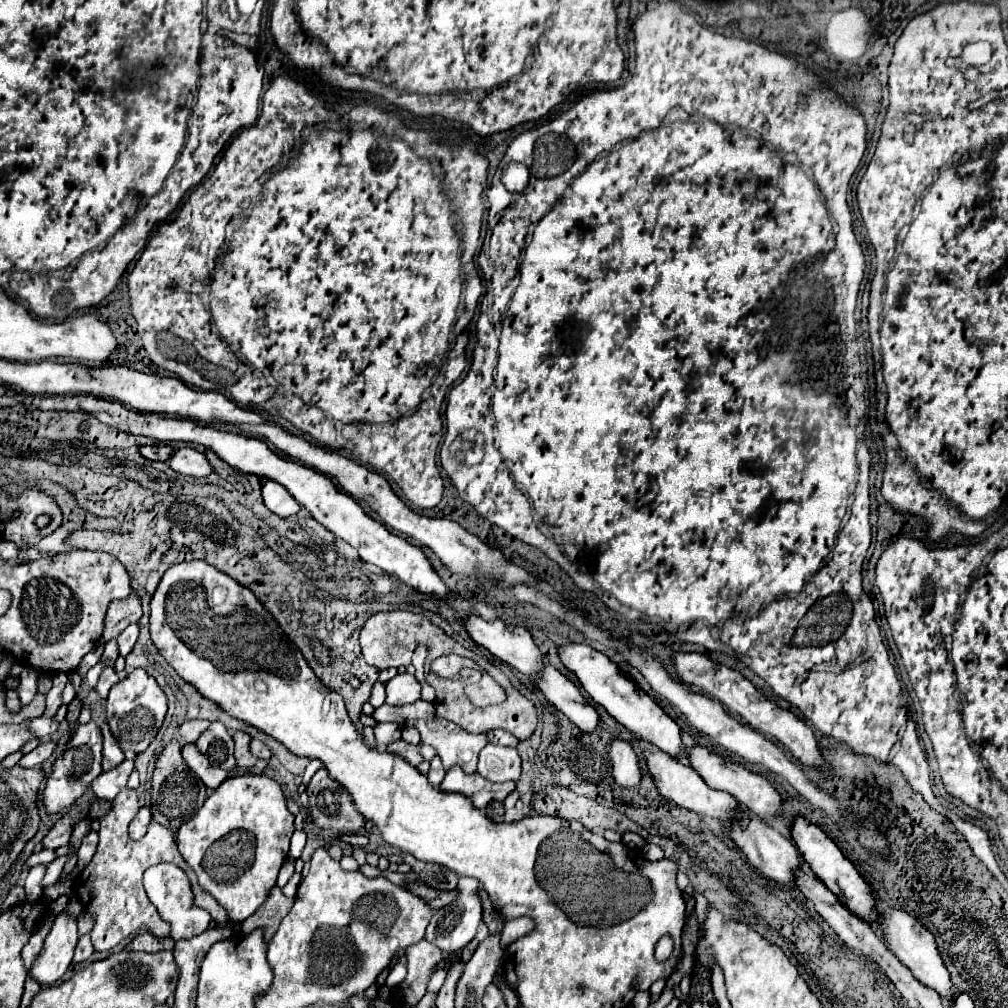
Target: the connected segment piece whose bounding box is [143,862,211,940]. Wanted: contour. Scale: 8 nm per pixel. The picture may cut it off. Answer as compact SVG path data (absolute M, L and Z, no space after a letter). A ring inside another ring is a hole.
M161 862L157 866L151 866L151 868L145 870L143 884L145 884L145 892L147 892L149 900L153 902L153 906L161 914L161 918L165 922L169 922L169 926L171 926L171 938L173 940L193 938L197 934L203 934L209 928L211 916L209 916L209 912L193 906L189 880L187 880L185 872L179 866L173 866L173 864L167 864L167 862Z

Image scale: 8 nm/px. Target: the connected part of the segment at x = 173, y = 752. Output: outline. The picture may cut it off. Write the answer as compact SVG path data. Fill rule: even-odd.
M177 740L169 742L163 748L163 752L159 754L157 768L155 768L153 778L151 778L153 820L165 828L171 828L173 832L177 832L181 828L181 824L191 820L193 814L203 806L205 798L207 798L205 784L193 772L189 772L189 768L185 768L181 764L181 744Z

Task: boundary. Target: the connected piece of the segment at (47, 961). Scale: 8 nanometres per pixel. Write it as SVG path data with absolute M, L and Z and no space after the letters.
M61 912L45 938L41 952L33 960L29 976L41 986L53 986L67 972L77 940L77 922L67 916L67 912Z

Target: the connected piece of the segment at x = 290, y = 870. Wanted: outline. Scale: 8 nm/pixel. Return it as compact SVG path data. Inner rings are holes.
M287 858L279 871L276 885L282 888L283 886L285 886L285 884L288 882L288 880L294 873L294 860L291 858Z

